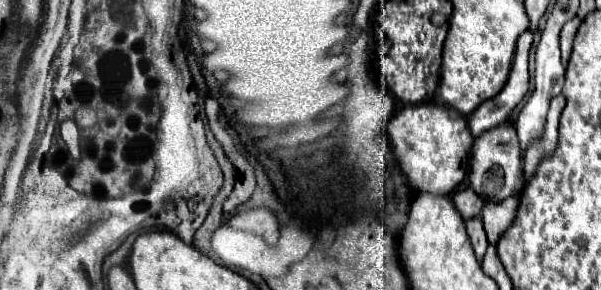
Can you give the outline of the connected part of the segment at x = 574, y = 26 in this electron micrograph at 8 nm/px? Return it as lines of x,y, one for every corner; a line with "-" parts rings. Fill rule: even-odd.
576,17
576,19
568,21
568,23
562,27
562,33
560,33
560,49
562,49
562,65
564,65
564,67
568,65
570,51
572,51
572,47
574,47
574,35
576,35
580,23
582,23
582,21

